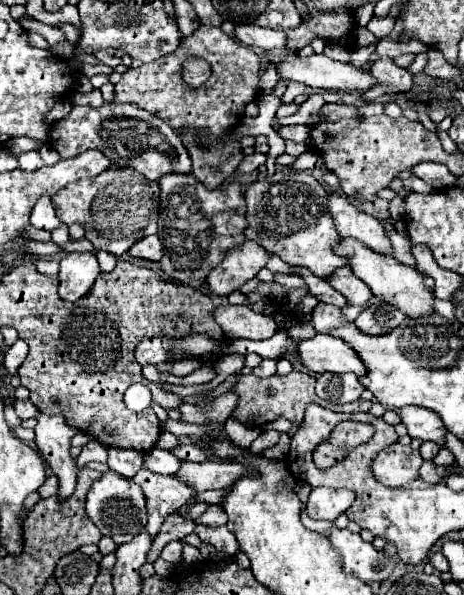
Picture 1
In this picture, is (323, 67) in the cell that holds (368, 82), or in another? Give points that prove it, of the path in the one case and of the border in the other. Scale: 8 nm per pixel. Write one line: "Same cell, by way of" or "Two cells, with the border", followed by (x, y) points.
Same cell, by way of (345, 75)

